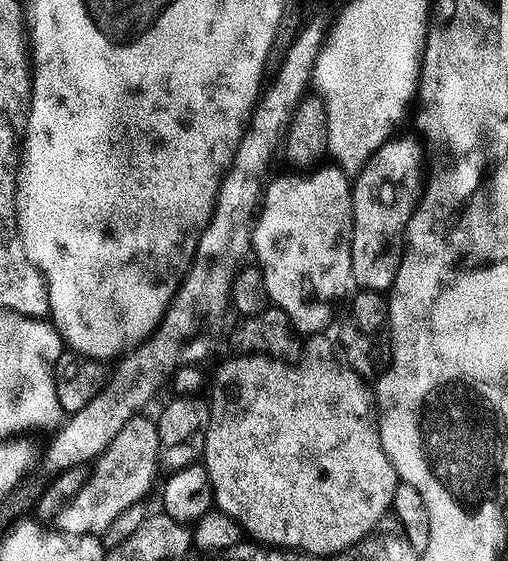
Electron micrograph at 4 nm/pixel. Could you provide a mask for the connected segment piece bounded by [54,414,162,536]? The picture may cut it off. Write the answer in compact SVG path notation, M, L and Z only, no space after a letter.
M141 414L130 418L114 442L106 446L106 450L95 461L92 476L86 486L58 514L54 524L59 531L69 532L75 536L90 536L107 533L109 526L130 506L141 503L144 495L152 488L156 480L156 467L161 467L160 449L162 447L158 438L155 419Z

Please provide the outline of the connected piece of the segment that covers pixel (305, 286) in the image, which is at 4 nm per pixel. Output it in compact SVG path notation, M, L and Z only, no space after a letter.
M320 166L311 174L280 176L262 192L262 203L252 225L255 263L264 274L269 301L281 308L301 334L320 334L332 320L336 300L349 295L352 279L352 190L349 177L339 166Z

